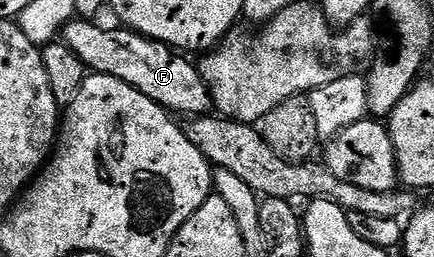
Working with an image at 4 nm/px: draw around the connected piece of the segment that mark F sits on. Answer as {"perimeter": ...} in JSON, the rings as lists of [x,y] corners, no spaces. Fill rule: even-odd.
{"perimeter":[[[76,17],[67,23],[61,31],[61,41],[81,60],[88,71],[102,74],[104,78],[116,78],[129,84],[137,92],[149,96],[164,111],[184,114],[190,120],[212,113],[211,93],[205,84],[198,65],[190,62],[186,53],[173,46],[166,46],[161,40],[136,34],[134,30],[118,28],[110,30],[107,26],[98,26],[95,20]]]}

